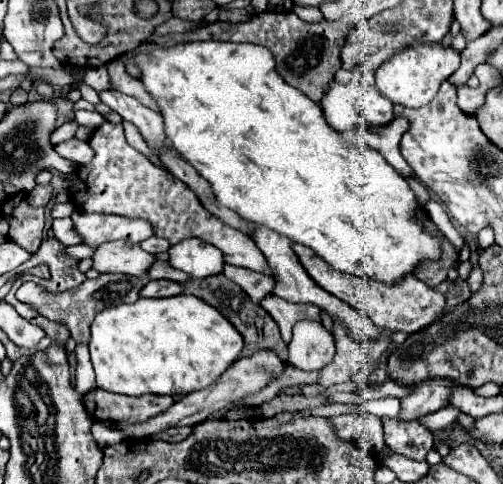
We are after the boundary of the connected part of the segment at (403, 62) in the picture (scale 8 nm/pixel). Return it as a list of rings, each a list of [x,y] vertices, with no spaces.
[[[442,44],[434,46],[410,46],[404,50],[398,50],[388,62],[384,62],[376,70],[376,88],[382,92],[392,104],[400,104],[406,108],[422,108],[430,104],[430,100],[436,96],[440,84],[458,70],[460,54],[452,48],[444,48]]]

